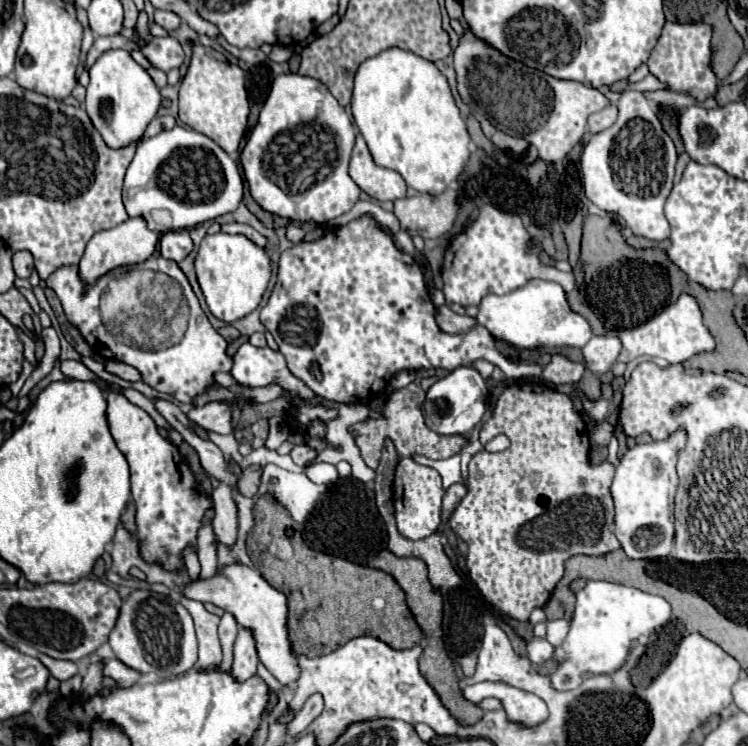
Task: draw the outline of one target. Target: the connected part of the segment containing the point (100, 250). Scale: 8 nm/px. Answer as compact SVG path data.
M128 218L120 226L114 226L110 230L100 230L90 238L86 246L86 252L80 260L80 276L86 282L96 282L98 276L106 274L112 268L144 262L156 252L158 240L160 240L160 234L156 234L154 230L148 230L148 224L144 222L144 218Z

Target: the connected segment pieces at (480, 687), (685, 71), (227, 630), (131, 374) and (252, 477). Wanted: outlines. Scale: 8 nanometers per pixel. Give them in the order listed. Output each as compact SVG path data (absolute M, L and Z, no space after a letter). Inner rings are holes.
M478 682L464 688L464 696L478 704L484 698L498 698L510 722L534 728L548 718L548 706L536 694L514 688L506 682Z
M666 22L662 36L654 46L646 64L650 72L668 86L668 90L688 94L694 100L702 102L714 96L718 90L718 78L710 68L710 56L712 56L710 38L712 38L712 26L704 22L694 22L694 24Z
M224 612L220 624L218 624L218 636L220 636L220 644L222 644L222 652L224 652L224 660L220 664L220 670L228 670L232 666L232 646L238 634L238 622L232 614Z
M108 360L108 362L106 362L106 370L112 372L112 374L116 374L116 376L120 376L120 378L124 378L124 380L130 380L130 382L140 380L140 372L138 372L136 368L132 368L132 366L124 364L124 362Z
M248 466L242 470L242 476L238 480L238 492L244 496L254 498L258 494L258 486L260 486L260 474L262 468L260 466Z

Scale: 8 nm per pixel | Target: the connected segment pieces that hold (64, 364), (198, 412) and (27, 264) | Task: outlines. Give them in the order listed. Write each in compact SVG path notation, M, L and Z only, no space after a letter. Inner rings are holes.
M60 360L60 370L64 372L66 378L74 378L74 380L96 380L94 372L88 370L82 362L76 362L76 360Z
M208 402L188 412L188 418L208 432L230 434L232 432L232 408L236 402Z
M18 250L14 252L14 258L12 258L12 264L14 264L14 274L18 278L30 278L30 272L34 268L34 262L32 262L32 254L28 250Z

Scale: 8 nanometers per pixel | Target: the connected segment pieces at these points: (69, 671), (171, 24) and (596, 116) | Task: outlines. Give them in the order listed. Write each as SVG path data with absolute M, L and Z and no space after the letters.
M38 654L38 658L44 662L44 666L50 670L50 674L58 680L66 680L70 676L74 676L78 673L78 666L76 662L70 662L70 660L56 660L56 658L50 658L46 654Z
M156 10L154 18L156 18L156 24L160 24L162 28L166 28L168 32L176 30L176 28L180 26L180 22L182 22L180 16L176 16L176 14L172 14L172 12L166 12L166 10Z
M614 104L606 106L604 110L600 112L594 112L590 118L588 118L588 132L590 134L596 134L596 132L602 132L606 128L610 128L614 122L616 122L616 116L618 116L618 108Z

